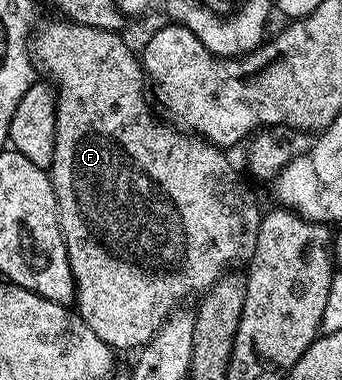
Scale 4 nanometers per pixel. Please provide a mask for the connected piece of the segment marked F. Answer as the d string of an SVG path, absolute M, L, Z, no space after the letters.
M68 21L61 23L45 23L32 32L31 58L38 68L49 74L48 82L56 92L56 115L54 117L54 157L51 166L51 178L55 197L57 198L57 220L63 233L63 241L67 245L67 261L71 265L73 286L75 288L75 310L77 314L91 325L95 337L108 347L134 347L140 349L153 339L161 328L161 324L169 316L169 312L184 299L200 297L215 285L215 281L230 270L232 263L244 264L253 256L255 241L259 237L262 208L257 208L257 199L253 191L241 180L241 175L229 164L224 150L209 143L200 135L186 133L168 122L157 123L155 116L149 112L149 103L145 100L147 76L140 58L120 38L116 31L104 31L87 25L79 25Z

